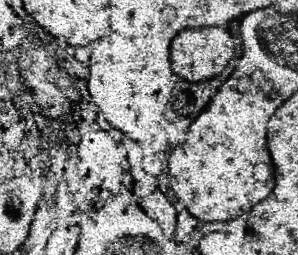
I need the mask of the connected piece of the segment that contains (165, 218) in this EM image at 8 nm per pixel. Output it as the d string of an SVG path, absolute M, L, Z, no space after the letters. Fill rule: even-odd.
M152 194L148 200L140 200L142 210L160 224L162 232L166 238L174 238L174 228L176 228L176 208L174 204L162 196L162 194Z

